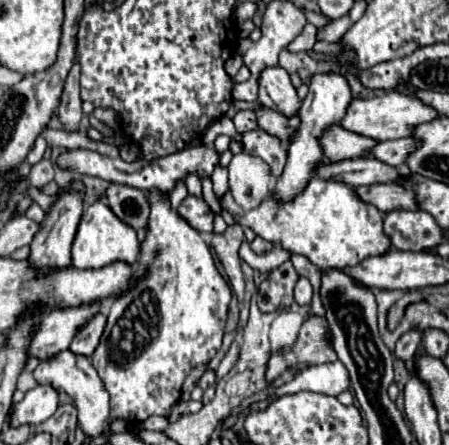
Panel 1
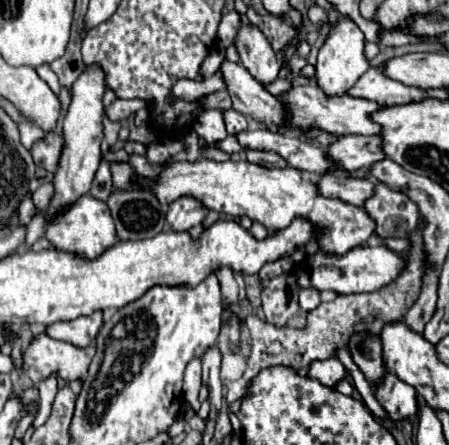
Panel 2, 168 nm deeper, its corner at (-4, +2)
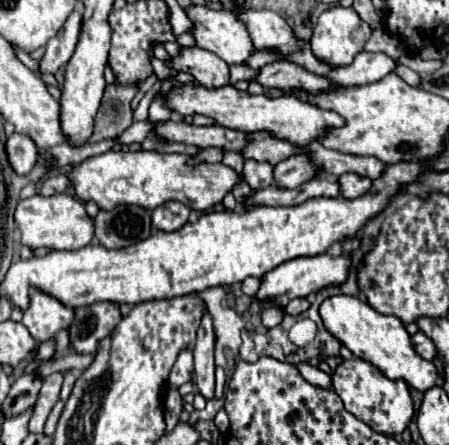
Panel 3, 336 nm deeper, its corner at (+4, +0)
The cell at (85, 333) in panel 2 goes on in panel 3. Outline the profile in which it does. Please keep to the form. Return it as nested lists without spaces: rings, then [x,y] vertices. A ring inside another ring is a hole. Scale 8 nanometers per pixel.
[[[32,293],[32,309],[24,313],[22,323],[38,343],[44,343],[56,337],[62,329],[70,331],[70,327],[74,325],[74,317],[76,313],[66,305],[60,305],[60,301],[56,301],[54,297]]]

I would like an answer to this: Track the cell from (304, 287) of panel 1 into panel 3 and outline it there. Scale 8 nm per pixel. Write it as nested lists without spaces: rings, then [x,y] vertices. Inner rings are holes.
[[[292,299],[292,301],[284,307],[284,311],[286,311],[288,315],[294,315],[294,317],[296,317],[296,315],[304,313],[308,307],[310,307],[310,303],[308,303],[306,299]]]

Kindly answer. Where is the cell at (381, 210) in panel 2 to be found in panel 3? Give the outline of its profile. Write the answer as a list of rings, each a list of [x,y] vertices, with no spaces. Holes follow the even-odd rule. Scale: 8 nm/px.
[[[346,173],[338,181],[342,187],[342,197],[346,197],[346,199],[358,199],[358,197],[366,195],[366,191],[372,189],[372,181],[368,177],[360,177],[354,173]]]

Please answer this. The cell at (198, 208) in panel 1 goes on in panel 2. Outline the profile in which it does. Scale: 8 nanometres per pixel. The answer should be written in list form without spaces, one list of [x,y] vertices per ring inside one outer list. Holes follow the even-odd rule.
[[[180,197],[170,203],[166,221],[170,223],[172,231],[188,231],[188,229],[200,225],[204,221],[204,215],[206,215],[206,209],[202,207],[202,203],[198,199]]]

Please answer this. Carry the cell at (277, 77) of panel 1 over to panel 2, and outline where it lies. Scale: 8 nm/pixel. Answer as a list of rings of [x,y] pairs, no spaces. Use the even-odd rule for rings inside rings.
[[[242,23],[234,39],[240,63],[250,71],[250,75],[260,83],[272,83],[278,77],[280,63],[274,57],[274,49],[266,35],[252,23]]]

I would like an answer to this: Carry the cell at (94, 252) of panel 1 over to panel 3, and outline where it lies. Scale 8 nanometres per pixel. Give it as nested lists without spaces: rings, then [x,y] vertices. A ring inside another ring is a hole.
[[[68,193],[52,197],[42,197],[42,195],[28,197],[18,203],[14,219],[22,233],[22,245],[28,245],[30,249],[36,247],[82,249],[84,245],[90,245],[90,241],[94,239],[94,219],[88,217],[82,201]]]

